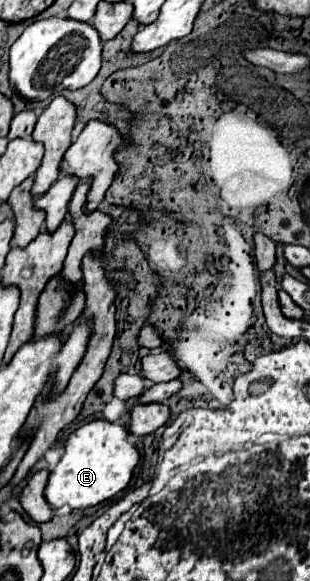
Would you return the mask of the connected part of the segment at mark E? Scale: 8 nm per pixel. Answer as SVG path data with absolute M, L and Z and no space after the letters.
M94 420L74 430L66 444L58 464L50 470L50 478L44 488L44 498L52 510L70 506L72 510L84 510L96 506L120 490L124 490L132 478L132 470L138 464L138 450L128 442L126 424L114 424L106 420Z

